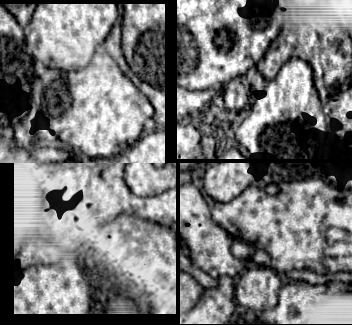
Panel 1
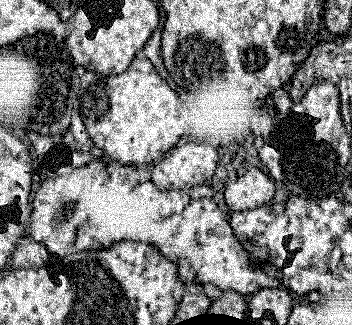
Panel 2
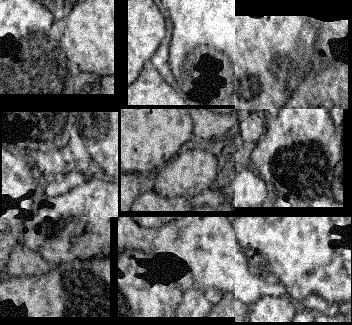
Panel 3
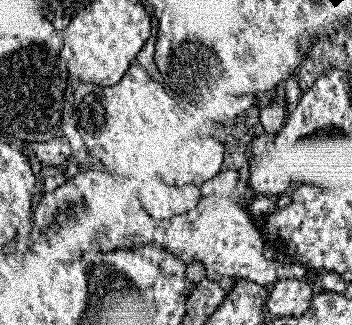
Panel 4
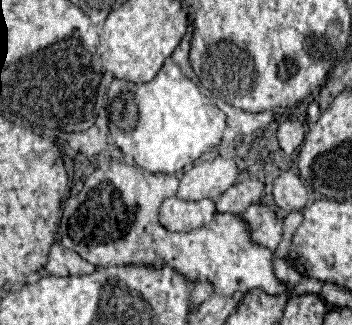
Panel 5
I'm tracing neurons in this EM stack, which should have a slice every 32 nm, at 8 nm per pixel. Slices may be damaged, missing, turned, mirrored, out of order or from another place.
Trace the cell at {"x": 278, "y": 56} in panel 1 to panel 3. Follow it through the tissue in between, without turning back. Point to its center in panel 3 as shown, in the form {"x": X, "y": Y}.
{"x": 341, "y": 88}

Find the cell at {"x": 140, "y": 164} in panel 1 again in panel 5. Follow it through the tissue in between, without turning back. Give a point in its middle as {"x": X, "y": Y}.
{"x": 177, "y": 217}

